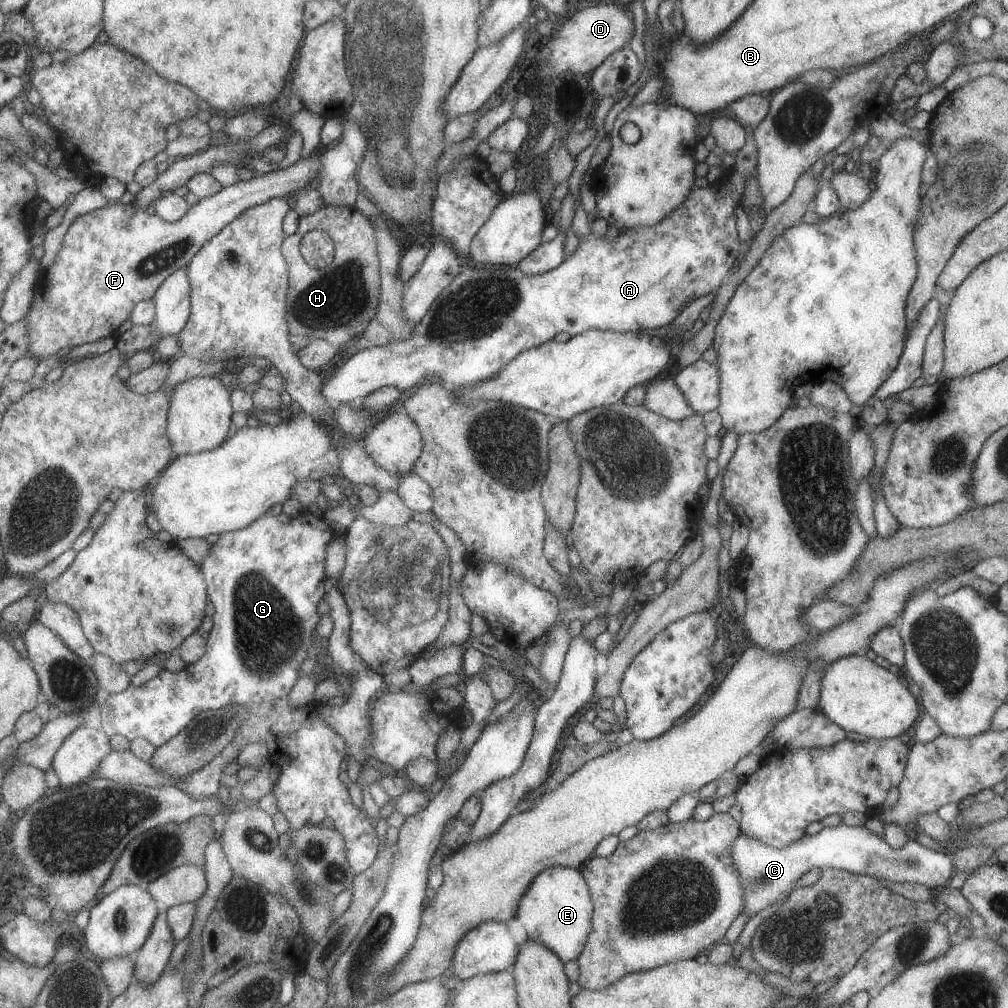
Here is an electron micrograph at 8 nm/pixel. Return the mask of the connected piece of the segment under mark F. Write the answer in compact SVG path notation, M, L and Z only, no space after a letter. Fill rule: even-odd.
M314 153L309 158L302 160L300 162L296 162L290 167L286 169L277 170L273 169L270 173L265 175L254 175L252 180L249 181L239 181L237 184L234 184L230 187L224 187L219 194L215 194L215 196L210 196L209 198L200 199L197 205L191 206L191 210L187 212L187 216L183 218L183 220L179 220L179 222L170 223L166 220L163 220L163 217L159 216L159 214L149 214L146 208L141 208L139 204L135 202L122 204L117 201L112 201L109 205L100 208L99 210L94 210L93 212L87 213L86 215L80 216L75 219L75 222L69 227L69 230L66 232L65 240L63 241L63 246L58 250L58 255L54 258L52 264L43 271L40 275L40 279L37 285L37 290L35 291L35 302L33 302L33 306L31 306L31 310L29 310L29 316L25 318L25 322L29 324L29 334L31 334L31 352L37 356L37 358L46 358L47 356L53 356L53 354L57 354L59 350L63 350L63 348L77 348L78 346L83 346L84 344L91 344L97 342L98 340L106 339L107 336L116 336L117 330L125 324L125 320L129 320L131 318L131 312L135 310L137 304L142 301L154 300L155 295L158 294L159 288L163 286L163 283L166 282L167 279L170 278L171 275L174 275L175 272L181 270L183 267L187 267L188 264L203 250L203 246L207 244L207 242L211 242L215 238L215 236L219 236L221 231L226 226L229 226L233 220L237 220L239 216L241 216L244 212L247 212L250 208L255 208L255 206L263 204L272 198L277 197L288 197L292 194L296 194L300 190L308 189L314 186L316 179L319 178L317 174L321 172L321 155L318 153Z

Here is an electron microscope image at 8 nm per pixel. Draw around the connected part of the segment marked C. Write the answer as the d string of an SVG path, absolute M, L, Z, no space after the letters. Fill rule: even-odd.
M844 823L823 827L816 834L804 835L783 848L772 848L739 832L731 844L731 860L741 886L741 914L746 916L746 920L785 898L795 888L795 882L811 868L846 870L851 874L869 875L900 884L923 884L930 891L941 889L955 874L948 852L932 851L913 840L908 840L900 848L891 848L863 825L847 826Z

